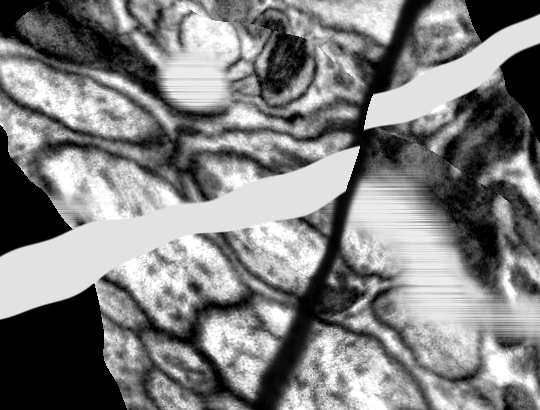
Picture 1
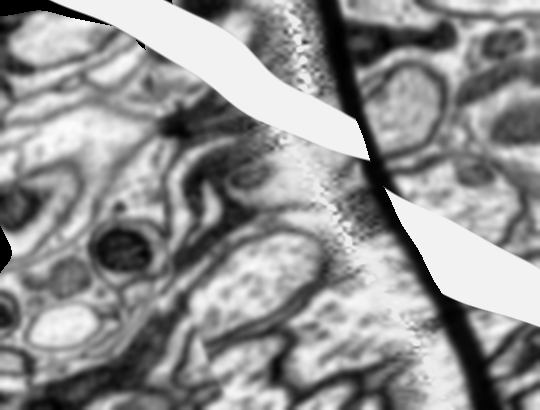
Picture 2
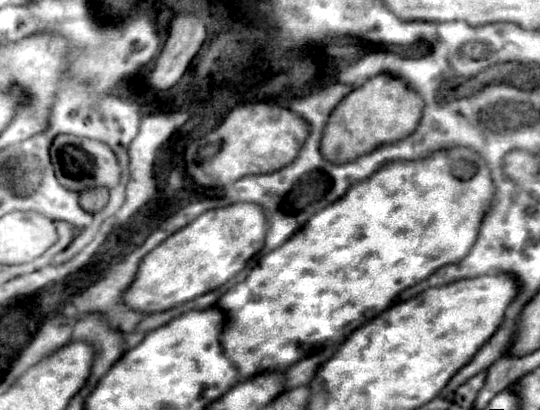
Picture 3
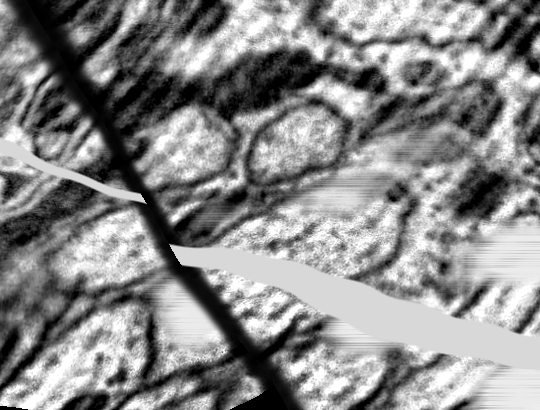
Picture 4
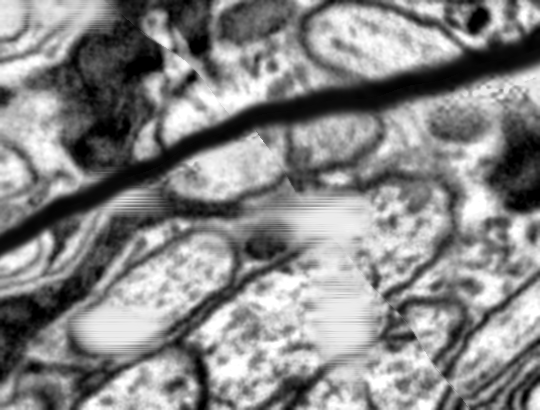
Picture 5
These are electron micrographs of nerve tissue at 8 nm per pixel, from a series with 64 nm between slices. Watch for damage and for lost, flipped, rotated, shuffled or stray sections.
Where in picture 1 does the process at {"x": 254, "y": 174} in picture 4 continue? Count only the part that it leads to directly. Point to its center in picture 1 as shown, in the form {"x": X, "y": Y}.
{"x": 443, "y": 341}

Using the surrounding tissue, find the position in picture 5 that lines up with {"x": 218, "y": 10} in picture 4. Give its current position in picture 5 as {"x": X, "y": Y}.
{"x": 235, "y": 69}

